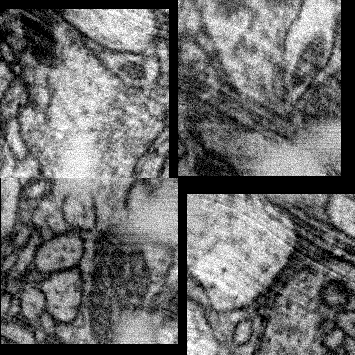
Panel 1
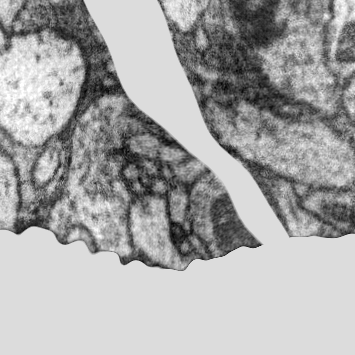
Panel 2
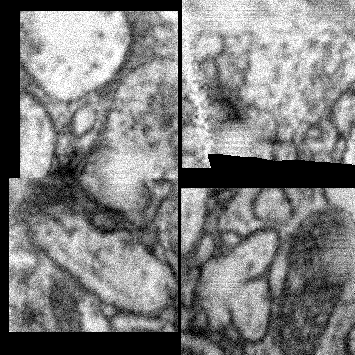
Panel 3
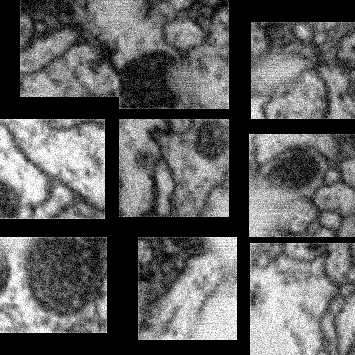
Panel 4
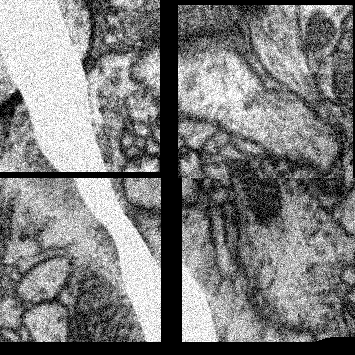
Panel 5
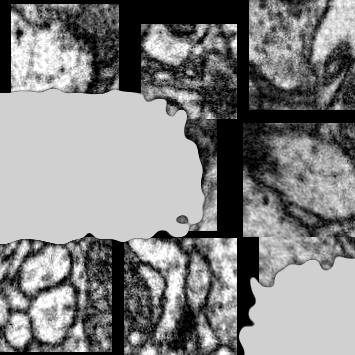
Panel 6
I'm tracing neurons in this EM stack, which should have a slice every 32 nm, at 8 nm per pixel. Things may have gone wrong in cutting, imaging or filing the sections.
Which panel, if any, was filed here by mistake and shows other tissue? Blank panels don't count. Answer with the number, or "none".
4

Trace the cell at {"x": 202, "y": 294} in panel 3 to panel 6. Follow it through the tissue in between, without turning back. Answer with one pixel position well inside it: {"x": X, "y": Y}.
{"x": 19, "y": 332}

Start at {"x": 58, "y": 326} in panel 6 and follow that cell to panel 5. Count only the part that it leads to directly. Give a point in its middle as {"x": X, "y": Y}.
{"x": 47, "y": 321}

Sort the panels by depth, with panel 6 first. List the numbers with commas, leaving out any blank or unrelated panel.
6, 1, 3, 2, 5

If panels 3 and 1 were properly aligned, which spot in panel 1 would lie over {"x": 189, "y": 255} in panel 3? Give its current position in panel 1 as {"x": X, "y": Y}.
{"x": 5, "y": 248}

